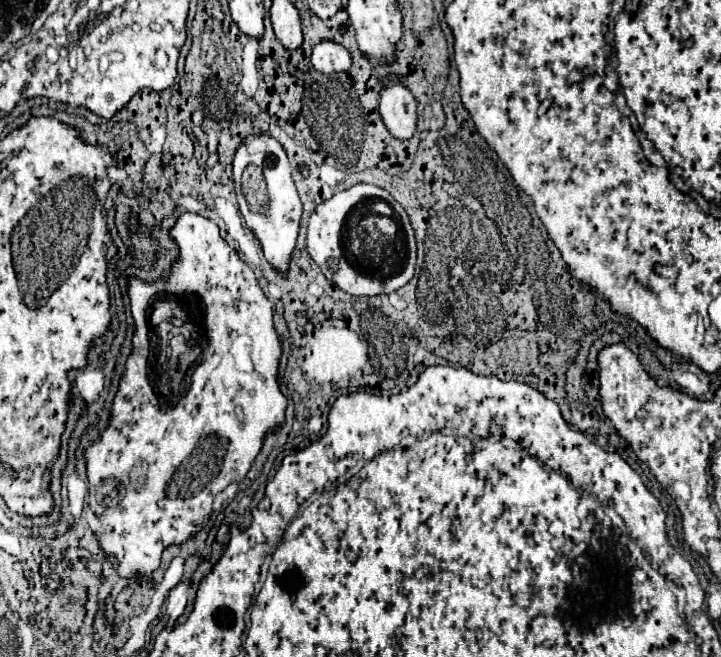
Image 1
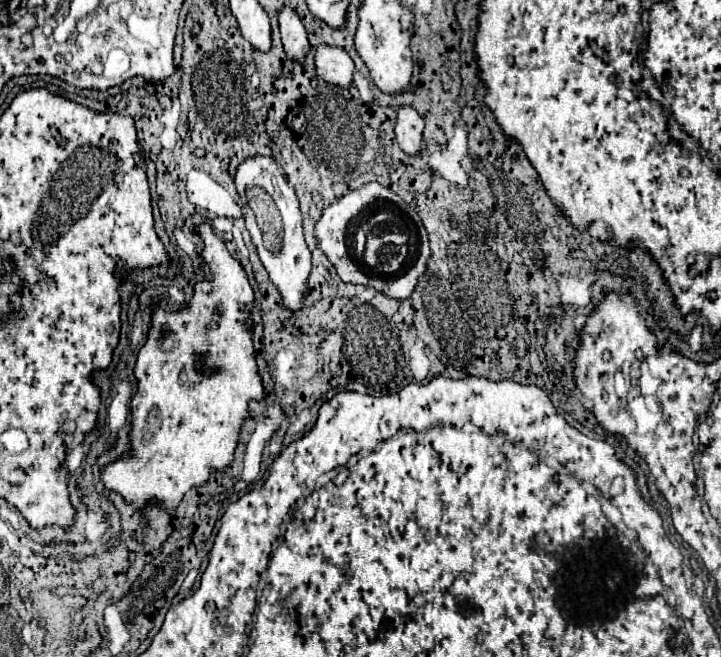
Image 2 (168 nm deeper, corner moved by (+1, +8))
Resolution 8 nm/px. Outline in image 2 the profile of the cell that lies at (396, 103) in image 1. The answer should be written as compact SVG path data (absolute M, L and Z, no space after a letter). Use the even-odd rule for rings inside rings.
M399 106L395 118L395 136L407 154L419 154L425 122L413 106Z

